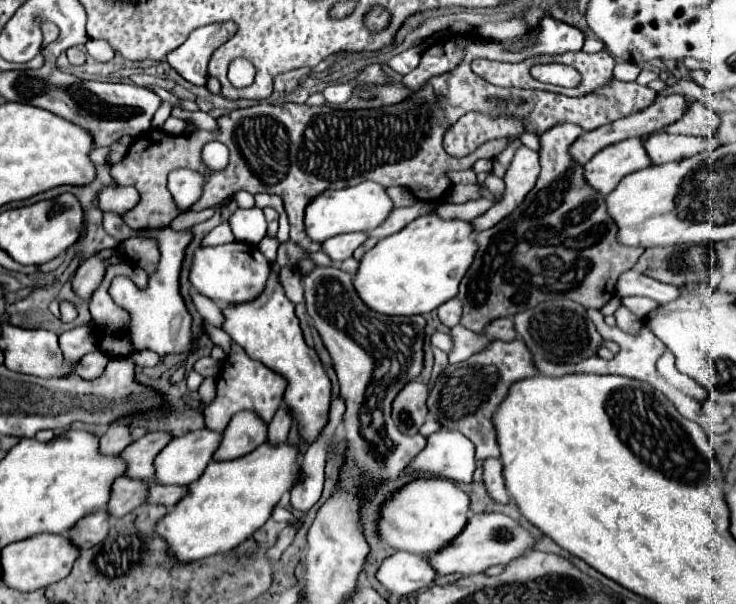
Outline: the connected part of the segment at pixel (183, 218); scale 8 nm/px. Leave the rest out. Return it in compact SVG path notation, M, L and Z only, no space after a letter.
M207 208L202 211L193 211L182 213L171 223L171 227L176 231L190 229L196 224L210 219L214 215L214 208Z

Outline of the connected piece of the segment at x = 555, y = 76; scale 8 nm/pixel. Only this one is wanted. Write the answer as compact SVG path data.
M536 64L532 66L532 76L540 82L552 82L558 86L578 86L580 74L564 64Z

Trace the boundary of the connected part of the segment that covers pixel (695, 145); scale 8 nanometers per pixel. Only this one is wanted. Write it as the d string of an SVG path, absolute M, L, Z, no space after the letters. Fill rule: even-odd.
M656 132L646 138L646 150L652 164L664 164L674 160L690 158L702 150L714 150L720 146L718 136L698 138L698 136L682 136L682 134L666 134Z

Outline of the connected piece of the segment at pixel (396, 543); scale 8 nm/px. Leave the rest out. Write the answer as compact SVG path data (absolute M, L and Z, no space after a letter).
M418 478L404 486L382 506L380 536L396 550L416 552L424 556L436 554L436 550L446 548L466 526L470 510L470 498L454 482L446 478Z

